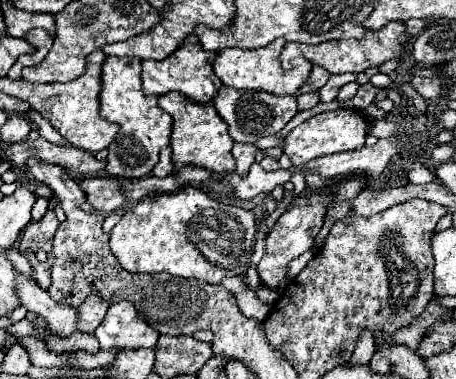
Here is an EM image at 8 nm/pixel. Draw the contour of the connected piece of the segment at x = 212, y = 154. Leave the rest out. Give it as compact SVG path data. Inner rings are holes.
M169 92L165 96L159 96L159 106L173 118L171 150L175 168L181 168L181 164L193 164L199 168L209 168L211 172L217 172L217 176L225 176L225 172L235 170L235 160L231 156L233 138L229 136L227 124L217 114L213 104L193 104L181 94Z

